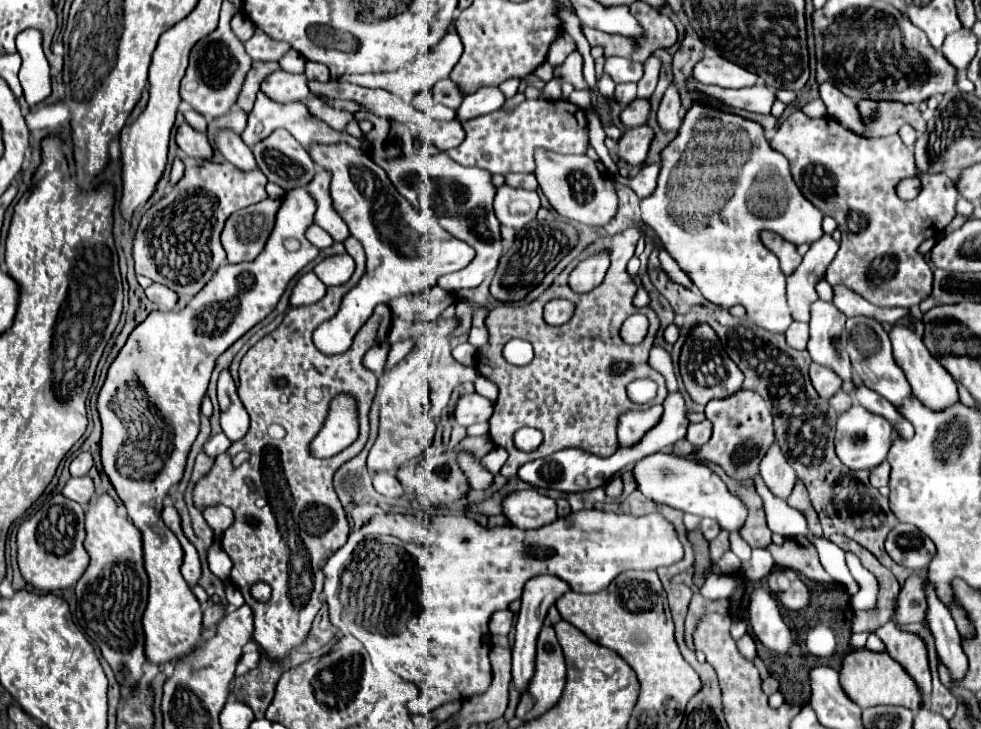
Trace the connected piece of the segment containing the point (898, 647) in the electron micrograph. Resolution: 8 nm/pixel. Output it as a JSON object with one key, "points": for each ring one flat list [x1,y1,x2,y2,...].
{"points":[[895,621,885,623,875,633,887,645,889,655,897,659,905,667,905,671,917,681,923,701,927,703,927,697,931,695,931,671,927,659,927,645,921,635,899,629]]}

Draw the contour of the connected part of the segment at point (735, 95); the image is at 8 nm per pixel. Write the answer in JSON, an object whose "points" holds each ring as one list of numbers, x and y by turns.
{"points":[[689,81,689,87,697,89,709,101,719,101,729,107,739,107,739,109,747,109,755,113,765,113,765,115,771,113,771,107,777,99,775,91,767,87,765,83,747,87,747,89,721,89,721,87,709,87,697,81]]}

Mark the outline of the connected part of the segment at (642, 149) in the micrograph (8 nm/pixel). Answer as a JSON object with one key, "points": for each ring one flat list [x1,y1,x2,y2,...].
{"points":[[647,125,627,129,619,141,619,157,631,165,641,165,647,159,653,137,655,131]]}

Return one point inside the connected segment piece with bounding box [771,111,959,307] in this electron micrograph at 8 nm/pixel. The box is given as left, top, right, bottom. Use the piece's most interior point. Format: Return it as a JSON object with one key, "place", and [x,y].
{"place":[845,175]}

